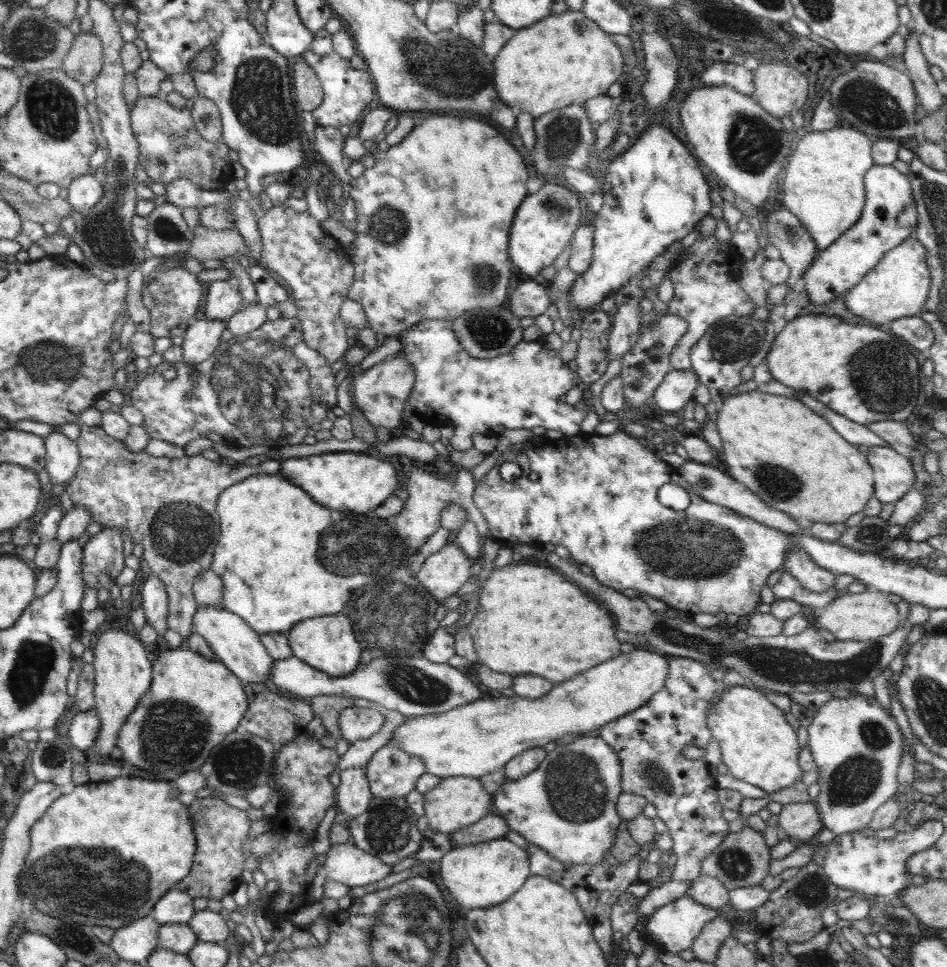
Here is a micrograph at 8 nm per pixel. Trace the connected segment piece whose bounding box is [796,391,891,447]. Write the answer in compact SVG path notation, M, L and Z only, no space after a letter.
M796 391L798 395L798 400L802 402L805 406L808 406L815 414L822 416L830 426L834 426L834 431L840 434L846 442L854 446L864 445L864 446L891 446L884 440L880 439L880 436L872 433L867 426L856 424L852 420L837 414L819 402L814 398L811 398L809 394Z

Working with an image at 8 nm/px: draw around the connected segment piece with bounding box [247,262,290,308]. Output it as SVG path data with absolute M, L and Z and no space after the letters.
M252 262L247 273L256 288L259 303L264 307L276 305L290 298L288 289L263 264Z

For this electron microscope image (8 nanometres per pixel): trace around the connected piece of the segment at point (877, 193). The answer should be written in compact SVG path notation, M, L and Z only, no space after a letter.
M872 164L866 171L863 180L866 202L860 218L828 248L820 251L820 255L812 260L812 264L808 266L808 270L802 276L800 288L806 290L810 302L821 305L834 300L836 296L845 294L880 262L885 252L900 246L904 240L913 236L918 226L916 204L912 195L910 181L905 174L892 167L892 165Z

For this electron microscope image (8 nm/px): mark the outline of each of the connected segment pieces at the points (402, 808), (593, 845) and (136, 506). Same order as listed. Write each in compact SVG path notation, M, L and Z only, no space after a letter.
M373 796L366 812L349 821L347 830L351 842L360 850L380 858L384 864L394 865L402 858L412 857L420 848L424 836L417 827L417 816L405 799L380 799Z
M596 734L577 736L574 742L556 745L536 769L515 779L504 779L492 794L492 809L506 819L508 830L524 836L528 843L544 849L551 857L571 865L596 865L608 855L622 822L616 801L623 791L621 764L616 751Z
M80 424L80 437L75 441L75 444L79 450L79 466L77 469L77 475L72 479L66 486L65 492L70 496L75 506L80 506L90 514L92 522L96 522L102 529L117 529L120 532L126 530L126 534L132 537L132 542L134 545L140 544L144 548L143 557L148 564L148 568L152 570L152 574L157 575L158 578L165 584L165 588L168 594L168 629L174 630L176 634L182 636L182 640L186 641L186 638L190 636L193 632L193 622L192 617L196 613L197 604L194 598L192 588L196 576L204 570L211 568L214 549L218 545L220 537L220 519L217 513L217 500L221 492L224 492L225 488L232 486L232 484L238 484L241 480L249 478L250 476L256 474L278 474L281 469L281 462L284 462L284 458L281 458L278 454L278 448L272 448L268 453L267 458L261 458L259 460L239 464L237 466L231 466L229 464L222 464L216 457L210 454L196 454L196 456L180 456L180 458L156 458L152 454L148 454L145 449L140 450L140 452L130 452L125 445L123 440L118 440L109 436L101 426L87 426L86 424Z

